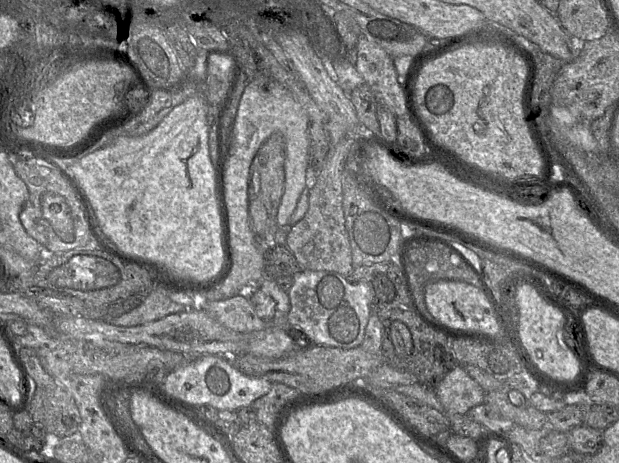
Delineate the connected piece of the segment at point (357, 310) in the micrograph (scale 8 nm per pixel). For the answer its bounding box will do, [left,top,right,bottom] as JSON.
[284,270,371,349]

